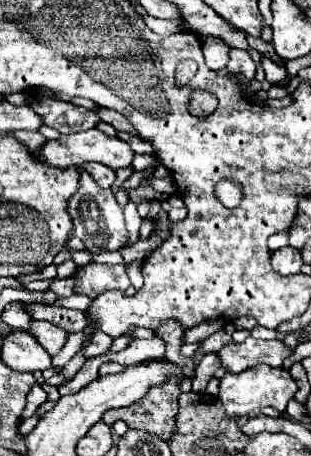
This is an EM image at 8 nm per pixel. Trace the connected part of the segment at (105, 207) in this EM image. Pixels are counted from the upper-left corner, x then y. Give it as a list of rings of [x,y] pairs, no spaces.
[[[81,173],[79,191],[69,201],[69,215],[71,215],[73,227],[75,227],[73,235],[77,235],[85,243],[85,249],[91,255],[97,255],[97,253],[103,253],[103,251],[119,251],[129,241],[129,231],[125,227],[123,209],[119,207],[113,191],[101,189],[87,173]]]

